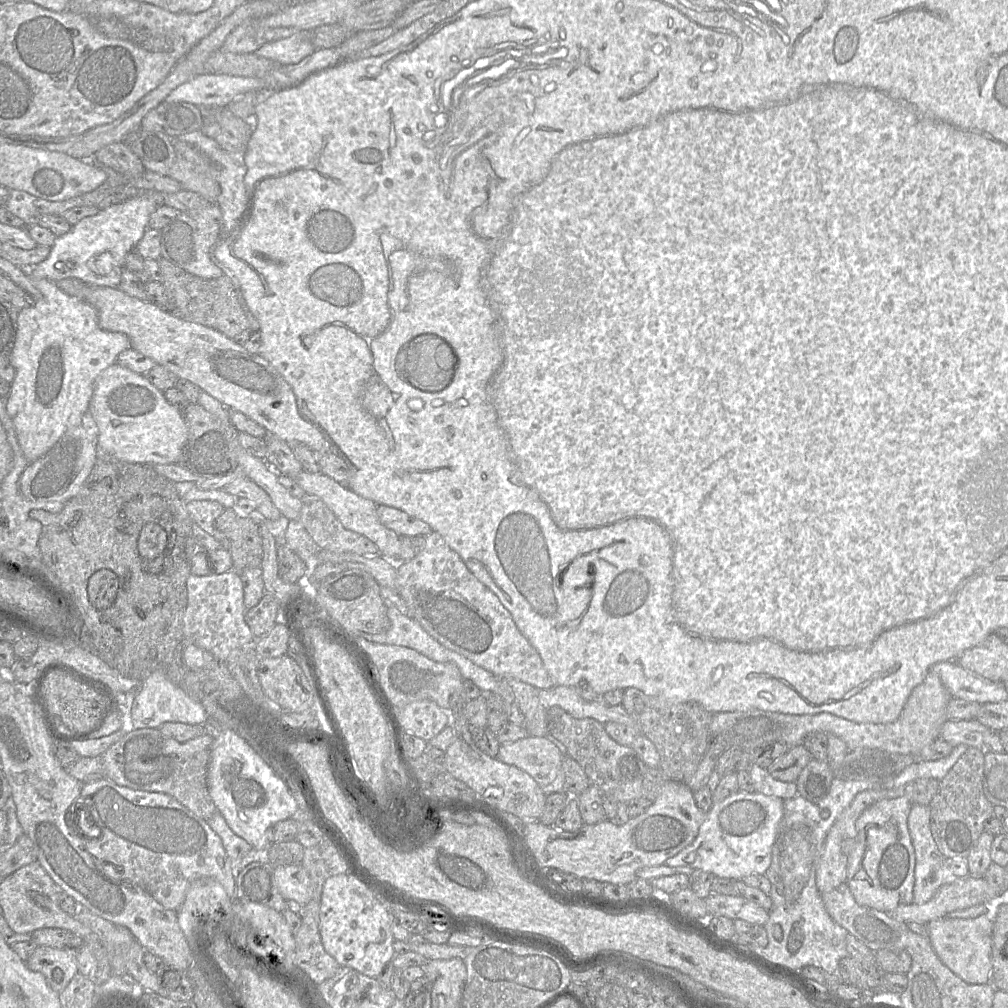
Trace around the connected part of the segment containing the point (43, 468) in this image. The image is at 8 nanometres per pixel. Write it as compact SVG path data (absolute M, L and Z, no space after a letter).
M88 410L81 425L66 431L46 454L27 465L19 479L20 493L31 501L60 503L77 495L97 459L98 435L98 426Z

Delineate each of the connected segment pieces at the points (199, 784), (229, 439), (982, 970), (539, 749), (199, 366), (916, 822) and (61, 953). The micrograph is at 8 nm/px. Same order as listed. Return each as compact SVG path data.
M158 728L134 729L101 755L104 778L136 790L169 794L198 817L207 820L217 810L207 786L207 770L213 742L214 738L209 734L179 742L163 734Z
M190 403L182 411L182 415L188 428L188 437L177 464L202 478L224 476L233 472L238 466L237 455L241 446L239 431L232 423L223 423L198 403Z
M993 909L991 913L976 918L943 917L931 920L927 925L928 939L935 953L955 975L968 984L991 982Z
M546 736L525 738L500 745L497 758L528 773L546 796L565 792L563 755Z
M76 278L55 282L64 293L93 306L102 330L128 336L131 347L173 372L189 380L217 399L224 407L243 413L266 429L268 435L288 444L303 444L312 451L334 451L336 448L317 426L300 414L290 384L260 354L248 352L221 332L193 322L181 320L150 301L131 297L118 288L94 286Z
M912 804L908 830L915 851L915 884L913 904L928 902L937 889L958 877L950 869L950 859L940 853L930 829L929 805Z
M37 946L25 963L30 970L43 974L48 986L57 993L78 973L76 950Z

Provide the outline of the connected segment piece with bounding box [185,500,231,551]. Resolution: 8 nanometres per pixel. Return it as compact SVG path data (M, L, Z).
M193 500L185 506L193 522L216 538L225 550L231 551L229 539L215 527L215 520L225 509L223 505L211 500Z

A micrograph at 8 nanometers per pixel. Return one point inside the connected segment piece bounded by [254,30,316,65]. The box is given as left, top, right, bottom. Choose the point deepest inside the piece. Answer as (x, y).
(291, 50)

